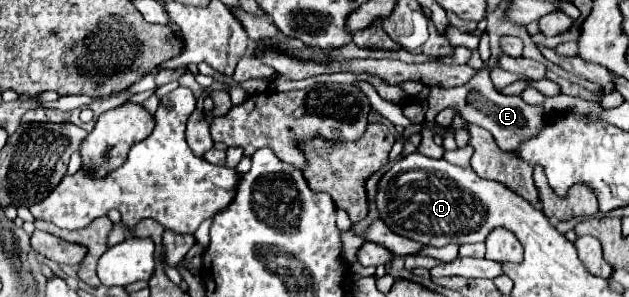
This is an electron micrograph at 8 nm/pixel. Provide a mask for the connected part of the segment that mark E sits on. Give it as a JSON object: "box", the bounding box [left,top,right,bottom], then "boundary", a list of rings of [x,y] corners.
{"box":[417,31,545,158],"boundary":[[[486,31],[480,36],[479,54],[481,54],[481,60],[485,64],[481,66],[481,70],[465,86],[457,86],[457,88],[451,88],[451,90],[431,88],[431,96],[427,98],[427,116],[425,116],[427,127],[421,132],[421,144],[417,148],[421,154],[431,156],[431,158],[441,158],[441,154],[443,154],[443,148],[434,143],[435,134],[432,130],[433,118],[443,108],[455,110],[455,114],[459,114],[469,124],[477,124],[477,126],[487,128],[493,134],[493,138],[495,138],[495,142],[497,142],[497,146],[501,150],[515,150],[515,146],[519,144],[519,138],[523,138],[523,136],[527,138],[527,134],[535,134],[535,130],[539,130],[539,126],[543,124],[545,110],[541,106],[529,106],[519,96],[503,96],[503,94],[499,94],[495,90],[493,82],[489,80],[487,60],[491,58],[491,52],[489,52],[489,36]]]}

